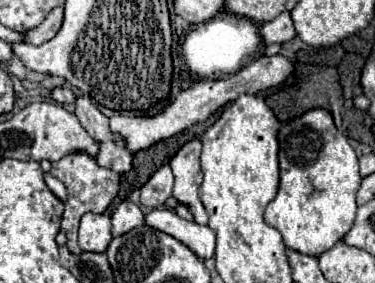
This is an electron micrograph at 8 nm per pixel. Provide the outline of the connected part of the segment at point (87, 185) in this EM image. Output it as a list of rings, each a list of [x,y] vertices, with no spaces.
[[[73,152],[73,154],[67,154],[63,156],[61,160],[57,162],[51,162],[51,172],[55,178],[59,178],[67,192],[69,192],[69,198],[65,202],[65,210],[63,210],[63,216],[61,216],[61,232],[65,232],[67,236],[67,248],[73,252],[73,254],[81,254],[81,248],[77,244],[77,228],[79,228],[79,220],[85,212],[95,212],[95,214],[101,214],[107,210],[107,206],[111,204],[111,200],[117,196],[119,192],[119,174],[109,170],[109,168],[101,168],[93,156],[85,154],[85,152]]]

